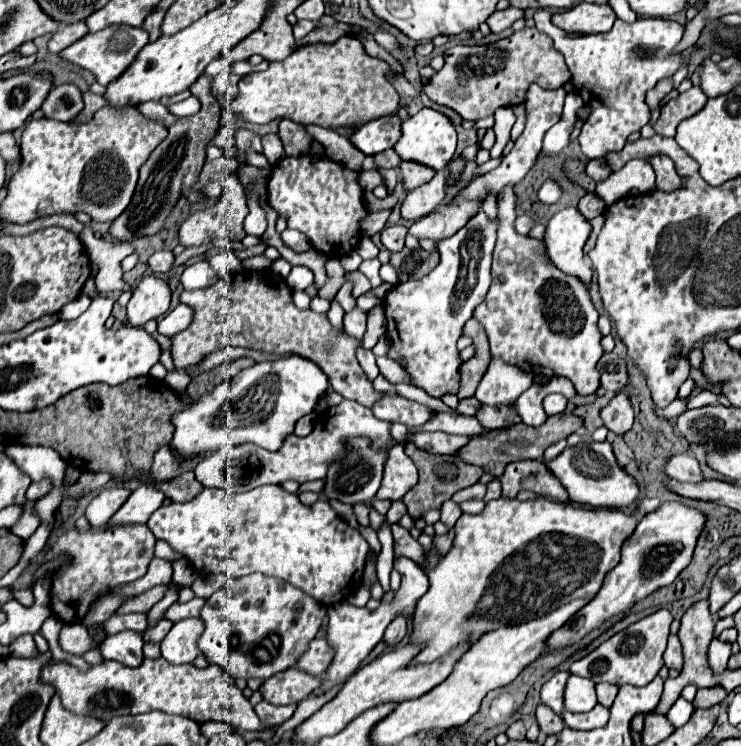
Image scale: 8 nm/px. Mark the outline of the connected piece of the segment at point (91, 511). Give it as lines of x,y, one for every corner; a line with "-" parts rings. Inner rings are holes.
113,486
113,488
105,488
101,490
87,506
87,520
91,524
91,528
101,528
103,524
109,522
109,518
123,506
123,502
129,498
131,490
123,488
123,486

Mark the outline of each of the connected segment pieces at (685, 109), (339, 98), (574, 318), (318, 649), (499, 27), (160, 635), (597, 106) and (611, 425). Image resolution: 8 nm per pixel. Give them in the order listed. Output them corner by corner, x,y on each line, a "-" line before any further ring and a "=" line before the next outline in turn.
693,86
691,90
679,94
675,100
669,100
661,108
661,116
653,126
655,132
661,136
675,136
679,122
697,114
705,106
707,100
709,96
701,90
701,86
=
345,34
331,44
317,42
317,44
301,46
285,60
271,62
271,66
265,72
245,74
239,80
239,94
229,100
227,108
231,112
235,108
233,114
241,114
245,120
255,122
255,124
267,124
273,118
289,118
297,124
317,124
317,126
333,128
333,130
335,128
357,130
363,124
367,124
379,116
393,114
397,110
399,94
397,94
395,86
391,84
389,76
395,76
395,72
391,70
391,66
385,60
369,56
357,36
=
503,188
497,196
499,204
499,218
501,226
497,232
497,246
493,250
493,282
485,296
485,300
475,308
473,318
481,322
489,336
491,346
491,358
501,358
507,364
513,364
521,368
523,372
531,376
567,376
577,392
589,392
593,394
599,388
599,372
597,372
597,360
603,354
601,348
601,332
597,328
597,310
591,302
587,286
571,274
565,274
559,270
545,254
545,242
521,236
515,230
515,194
513,188
=
315,638
311,640
307,652
297,660
297,668
313,674
313,676
321,676
325,672
325,668
329,666
329,660
333,656
333,650
329,648
325,638
=
507,8
503,12
493,12
493,16
489,16
487,24
489,24
491,32
499,34
499,32
511,28
511,24
515,20
519,20
519,18
523,18
523,10
519,10
519,8
=
159,620
153,628
149,628
149,630
145,630
145,642
161,642
163,638
165,638
165,634
171,630
171,626
173,626
173,622
169,622
169,620
=
537,10
533,14
533,20
535,20
535,28
539,32
547,34
553,40
555,48
565,56
575,92
583,98
583,102
589,110
589,118
583,124
583,130
577,138
580,147
583,148
583,154
587,158
603,158
609,152
619,152
625,146
629,134
639,132
649,122
649,106
645,104
645,94
659,80
673,76
685,64
683,52
675,52
677,44
683,40
685,26
679,22
673,22
673,20
641,18
635,24
627,24
617,18
615,26
605,34
579,34
579,36
569,36
567,32
553,26
551,12
547,12
547,10
=
625,392
615,394
607,406
601,408
601,418
605,426
615,434
625,434
633,424
633,408

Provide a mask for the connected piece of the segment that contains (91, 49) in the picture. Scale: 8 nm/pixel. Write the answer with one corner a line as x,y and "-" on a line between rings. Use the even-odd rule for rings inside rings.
111,24
99,32
87,34
81,40
77,40
75,44
67,46
65,50
59,52
59,56
83,70
89,70
99,84
107,86
109,80
115,80
131,62
133,56
139,52
139,48
143,48
149,42
149,36
143,28
133,28
133,26
125,26
125,24

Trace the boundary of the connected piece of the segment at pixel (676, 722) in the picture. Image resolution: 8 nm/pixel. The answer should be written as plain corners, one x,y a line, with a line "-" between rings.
679,698
679,700
669,708
669,712
665,714
665,718
667,718
675,728
681,728
681,726
687,724
687,720
689,720
689,716
691,716
693,710
695,710
695,708
693,708
691,702
687,702
685,698

